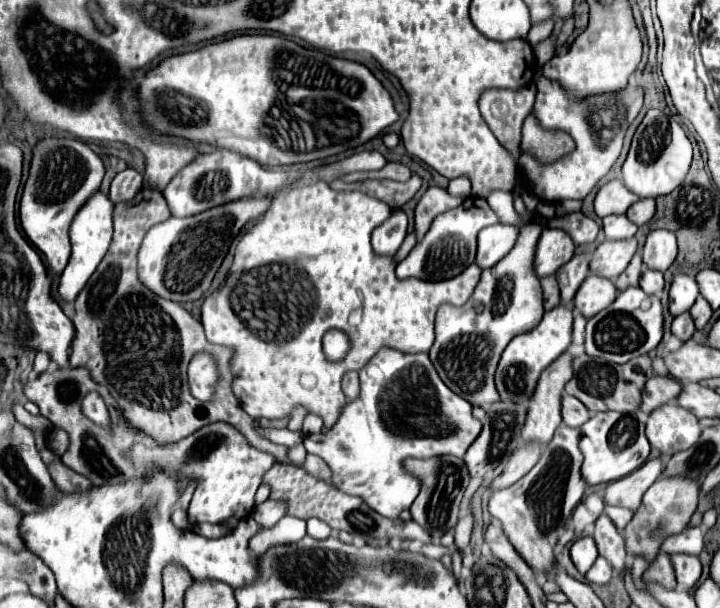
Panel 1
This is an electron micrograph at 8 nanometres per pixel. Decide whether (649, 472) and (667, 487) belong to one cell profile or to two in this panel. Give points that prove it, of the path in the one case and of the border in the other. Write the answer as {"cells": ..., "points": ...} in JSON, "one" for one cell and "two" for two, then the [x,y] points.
{"cells":"two","points":[[634,511],[636,511],[636,509],[641,505],[645,492],[647,492],[647,490],[660,477],[662,477]]}

